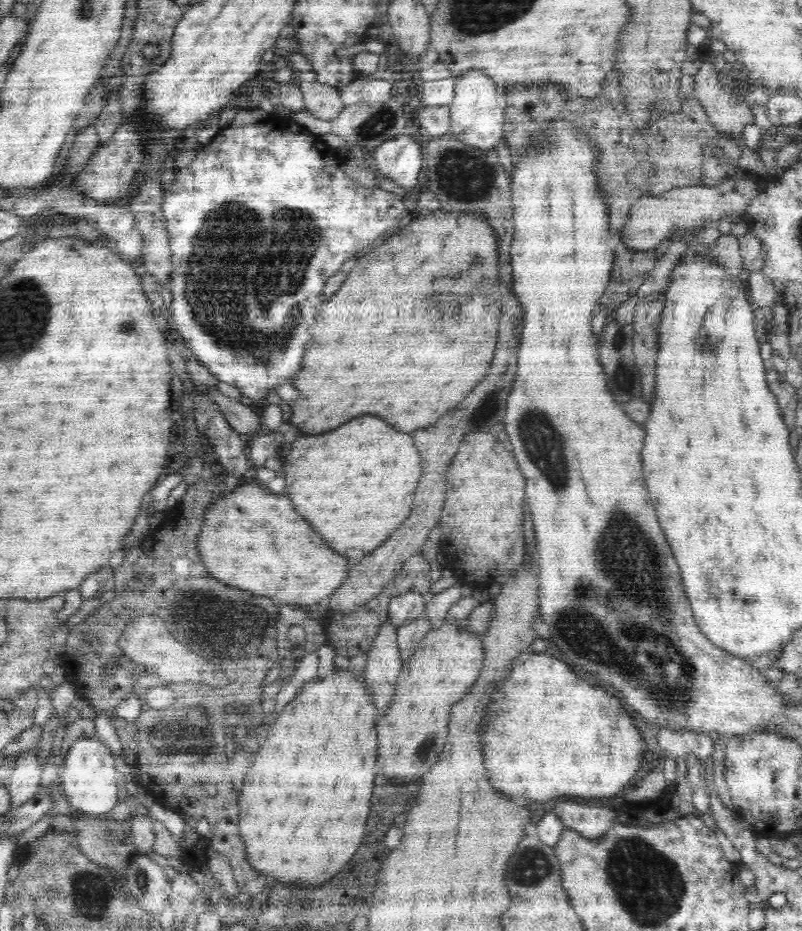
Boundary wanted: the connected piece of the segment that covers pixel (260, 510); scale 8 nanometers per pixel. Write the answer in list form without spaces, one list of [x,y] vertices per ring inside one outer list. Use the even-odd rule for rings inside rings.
[[[249,478],[238,483],[229,495],[218,496],[218,500],[214,500],[210,508],[206,508],[196,550],[200,553],[207,572],[220,582],[250,590],[260,596],[278,598],[278,603],[308,609],[313,604],[325,602],[336,592],[334,588],[338,589],[344,584],[350,570],[348,560],[342,554],[332,554],[320,534],[316,534],[300,514],[296,514],[292,502],[286,496],[270,492]]]

